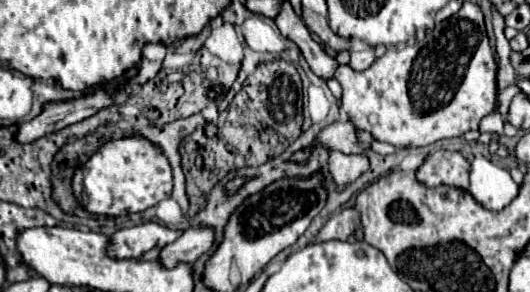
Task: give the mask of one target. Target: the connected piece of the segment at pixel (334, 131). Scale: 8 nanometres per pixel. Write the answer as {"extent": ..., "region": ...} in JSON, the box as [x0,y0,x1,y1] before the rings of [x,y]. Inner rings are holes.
{"extent":[318,121,364,153],"region":[[[346,121],[346,123],[332,123],[328,125],[320,135],[318,143],[326,145],[332,151],[342,151],[342,153],[362,153],[364,147],[356,139],[356,127]]]}

